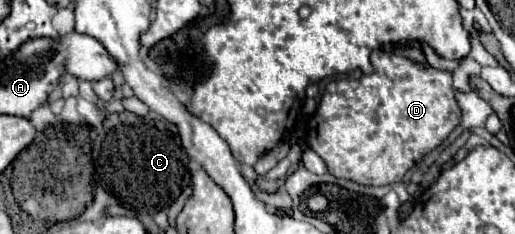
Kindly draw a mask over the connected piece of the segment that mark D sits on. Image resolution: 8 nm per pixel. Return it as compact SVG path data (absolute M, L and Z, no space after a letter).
M381 49L371 53L371 65L373 73L369 75L361 75L359 79L337 79L325 87L321 103L310 117L308 145L325 161L327 171L335 177L359 185L393 185L401 181L417 161L441 145L459 123L461 111L453 97L449 71L395 53L383 53Z

